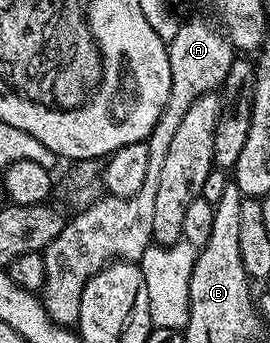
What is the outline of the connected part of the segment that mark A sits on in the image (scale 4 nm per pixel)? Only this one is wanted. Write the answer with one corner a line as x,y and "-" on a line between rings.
194,19
191,23
183,22
179,26
176,37
172,37
168,45
172,89
160,113
160,121
156,121
148,140
150,145
148,177
144,177
144,185
140,185
140,193
127,199
104,194
95,204
88,205
83,211
77,212
73,216
75,219
67,218
64,229
46,246
42,255
46,280
40,298
47,313
57,323
77,324
84,285
88,285
88,281
96,272
104,270
109,263
115,261
141,260
142,255
152,246
154,237
152,213
156,206
156,184
160,181
160,168
164,166
164,157
170,148
172,136
176,134
180,121
184,121
184,113
192,109
194,101
217,92
225,84
236,58
236,48
225,34
213,22
211,23
205,23
202,19

